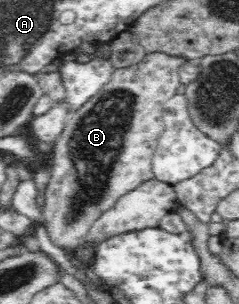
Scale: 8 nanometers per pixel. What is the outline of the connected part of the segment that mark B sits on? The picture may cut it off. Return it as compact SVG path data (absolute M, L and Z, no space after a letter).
M164 53L146 54L138 63L132 64L130 67L115 68L106 85L103 85L80 107L69 110L66 119L66 127L64 127L64 131L62 131L57 141L53 143L54 149L49 157L49 162L52 163L51 175L45 189L44 205L42 206L42 213L45 217L45 223L42 226L45 227L49 238L51 239L51 243L63 248L67 252L73 252L76 248L80 247L82 243L88 240L88 233L93 226L93 223L98 219L99 215L102 215L102 213L114 207L116 201L118 201L118 197L122 197L122 195L133 191L135 187L138 187L138 184L141 184L143 181L154 178L151 163L153 151L148 147L148 143L142 141L142 137L138 135L138 133L146 133L146 131L132 131L132 123L150 123L148 119L156 119L156 121L158 121L160 117L163 117L163 103L167 99L170 99L170 96L176 95L176 91L178 91L177 87L181 84L180 76L178 75L179 67L186 62L187 60L183 57L172 57L171 55L166 55Z

